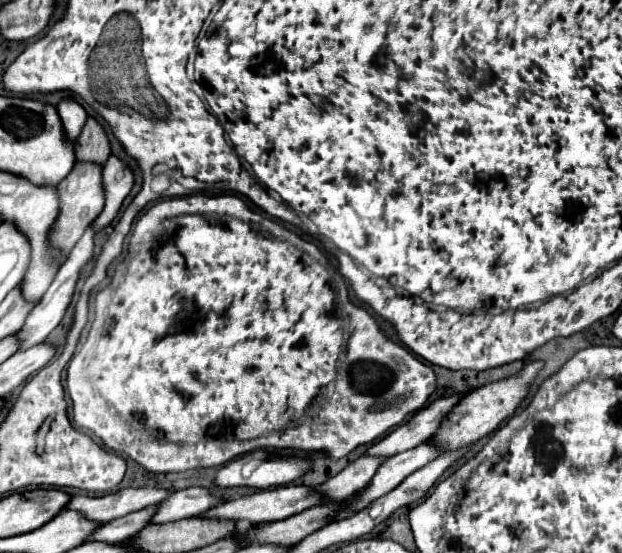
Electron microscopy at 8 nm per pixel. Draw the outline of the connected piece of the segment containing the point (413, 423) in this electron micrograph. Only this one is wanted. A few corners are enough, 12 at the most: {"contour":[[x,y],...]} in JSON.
{"contour":[[443,397],[395,427],[365,451],[393,457],[415,449],[439,429],[461,397]]}

